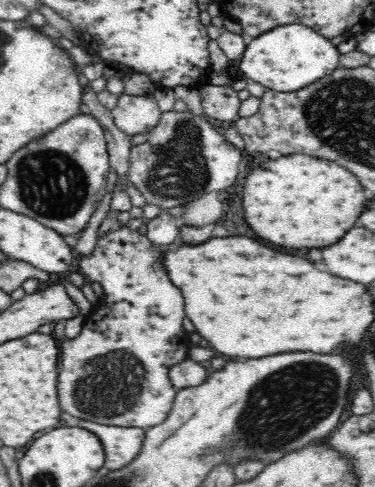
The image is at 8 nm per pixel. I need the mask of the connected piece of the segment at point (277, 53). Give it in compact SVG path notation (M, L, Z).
M302 24L276 26L273 30L254 37L247 44L235 66L241 77L255 80L276 92L296 92L308 84L332 74L338 68L341 52L334 41L326 39L312 28Z

